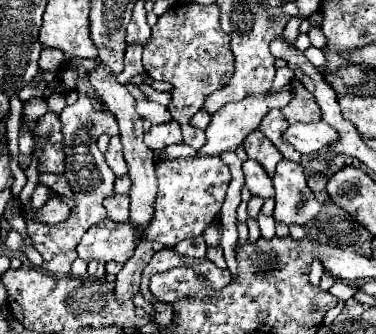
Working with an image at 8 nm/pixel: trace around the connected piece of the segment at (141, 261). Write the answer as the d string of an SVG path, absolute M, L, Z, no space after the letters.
M144 239L144 243L140 243L136 253L124 263L124 269L116 277L116 287L114 289L116 289L118 301L130 301L138 293L142 269L152 259L152 255L154 255L152 243Z

